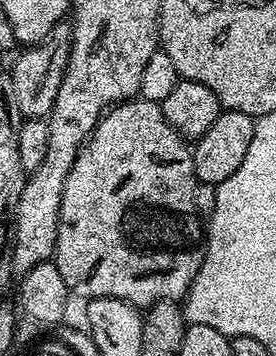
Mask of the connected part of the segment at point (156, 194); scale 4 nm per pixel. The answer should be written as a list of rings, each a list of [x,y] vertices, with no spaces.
[[[136,98],[115,105],[106,116],[99,119],[97,126],[91,131],[91,137],[80,151],[79,157],[73,162],[69,170],[69,178],[65,178],[65,190],[61,194],[59,207],[53,263],[57,266],[57,270],[61,270],[61,278],[65,278],[68,293],[75,295],[76,292],[87,300],[117,298],[135,305],[140,310],[146,310],[162,300],[182,301],[197,278],[197,270],[201,270],[205,247],[205,224],[199,213],[195,211],[196,183],[195,158],[192,149],[188,141],[180,136],[173,126],[169,126],[162,107],[156,101]]]

